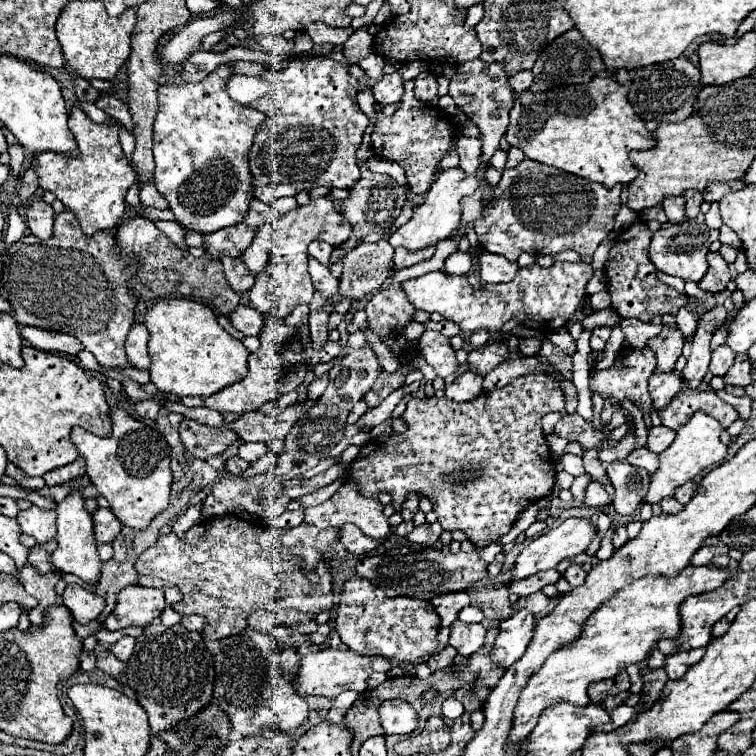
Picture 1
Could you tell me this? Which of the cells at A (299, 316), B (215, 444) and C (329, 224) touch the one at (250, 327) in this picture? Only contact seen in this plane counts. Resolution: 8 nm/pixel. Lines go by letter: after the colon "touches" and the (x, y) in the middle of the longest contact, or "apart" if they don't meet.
A: apart
B: apart
C: touches (255, 308)

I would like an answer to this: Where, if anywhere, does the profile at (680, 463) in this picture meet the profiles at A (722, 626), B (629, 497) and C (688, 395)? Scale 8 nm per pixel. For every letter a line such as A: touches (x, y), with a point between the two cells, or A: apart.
A: apart
B: touches (647, 489)
C: touches (705, 414)

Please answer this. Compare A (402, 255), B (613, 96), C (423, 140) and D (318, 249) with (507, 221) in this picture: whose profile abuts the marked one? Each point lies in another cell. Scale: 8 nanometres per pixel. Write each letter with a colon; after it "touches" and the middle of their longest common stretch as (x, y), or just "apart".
A: apart
B: touches (575, 174)
C: apart
D: apart

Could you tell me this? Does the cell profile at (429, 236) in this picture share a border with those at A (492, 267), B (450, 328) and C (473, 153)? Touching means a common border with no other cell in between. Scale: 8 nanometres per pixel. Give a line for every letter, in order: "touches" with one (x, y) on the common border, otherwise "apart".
A: apart
B: apart
C: touches (465, 172)

